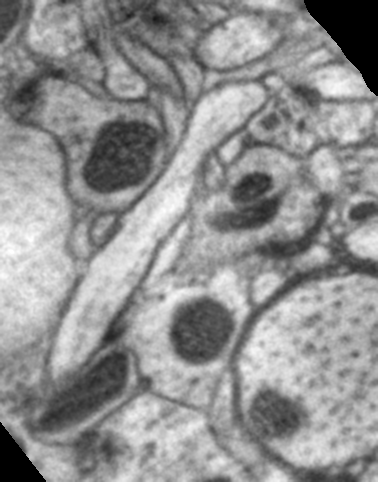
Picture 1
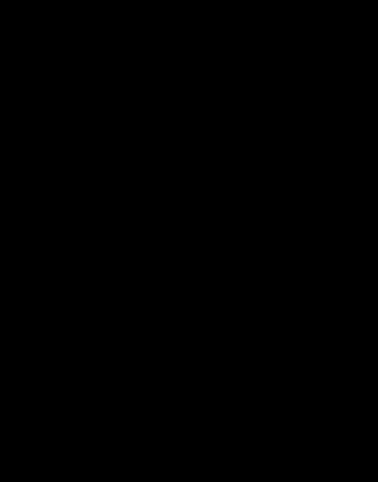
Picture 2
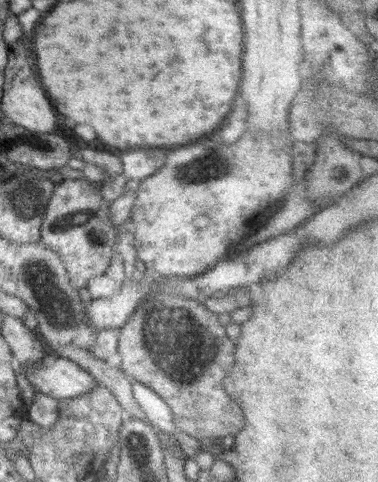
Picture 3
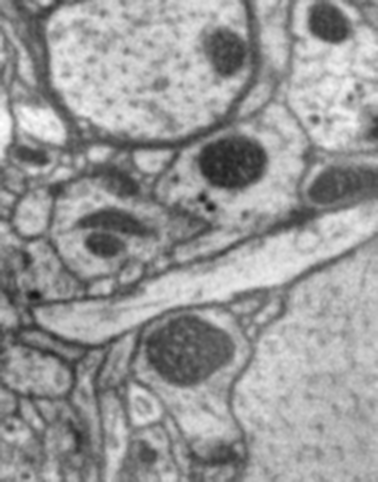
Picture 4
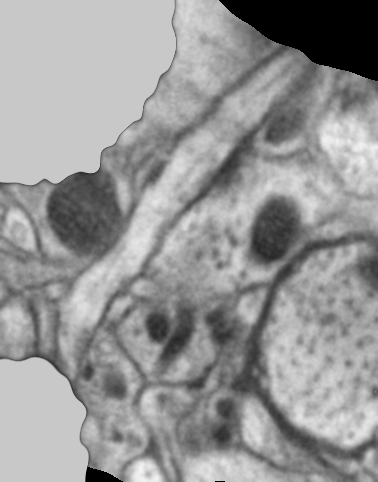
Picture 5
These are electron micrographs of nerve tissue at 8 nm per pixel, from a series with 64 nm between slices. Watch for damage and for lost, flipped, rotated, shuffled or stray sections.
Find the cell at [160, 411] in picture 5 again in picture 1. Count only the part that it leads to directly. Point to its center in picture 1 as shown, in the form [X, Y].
[322, 167]

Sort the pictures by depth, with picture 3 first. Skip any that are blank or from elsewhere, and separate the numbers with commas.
3, 5, 4, 1

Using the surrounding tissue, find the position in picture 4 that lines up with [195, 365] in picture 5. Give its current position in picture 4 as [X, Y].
[74, 194]

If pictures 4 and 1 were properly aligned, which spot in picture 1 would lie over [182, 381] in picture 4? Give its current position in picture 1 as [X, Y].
[109, 126]

